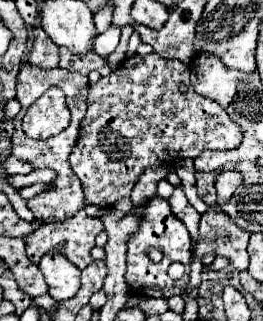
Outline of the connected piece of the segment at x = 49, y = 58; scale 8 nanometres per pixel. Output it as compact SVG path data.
M38 24L36 30L36 40L34 40L34 48L30 52L28 64L30 66L38 66L38 68L56 68L58 66L58 46L46 36L46 32L42 32L42 26Z

